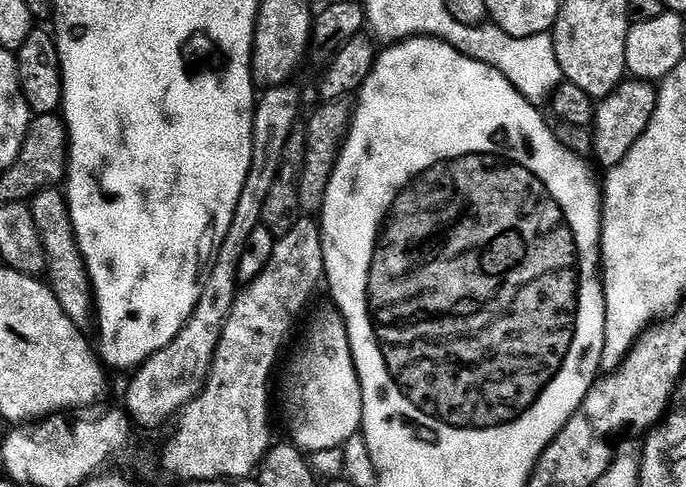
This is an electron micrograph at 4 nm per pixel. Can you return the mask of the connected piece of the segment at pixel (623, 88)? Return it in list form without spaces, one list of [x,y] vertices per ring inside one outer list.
[[[628,78],[617,85],[605,100],[595,105],[596,124],[592,128],[592,150],[597,165],[600,163],[604,168],[619,169],[630,154],[634,142],[638,142],[646,126],[650,126],[650,118],[654,118],[657,95],[658,88],[655,83]]]

